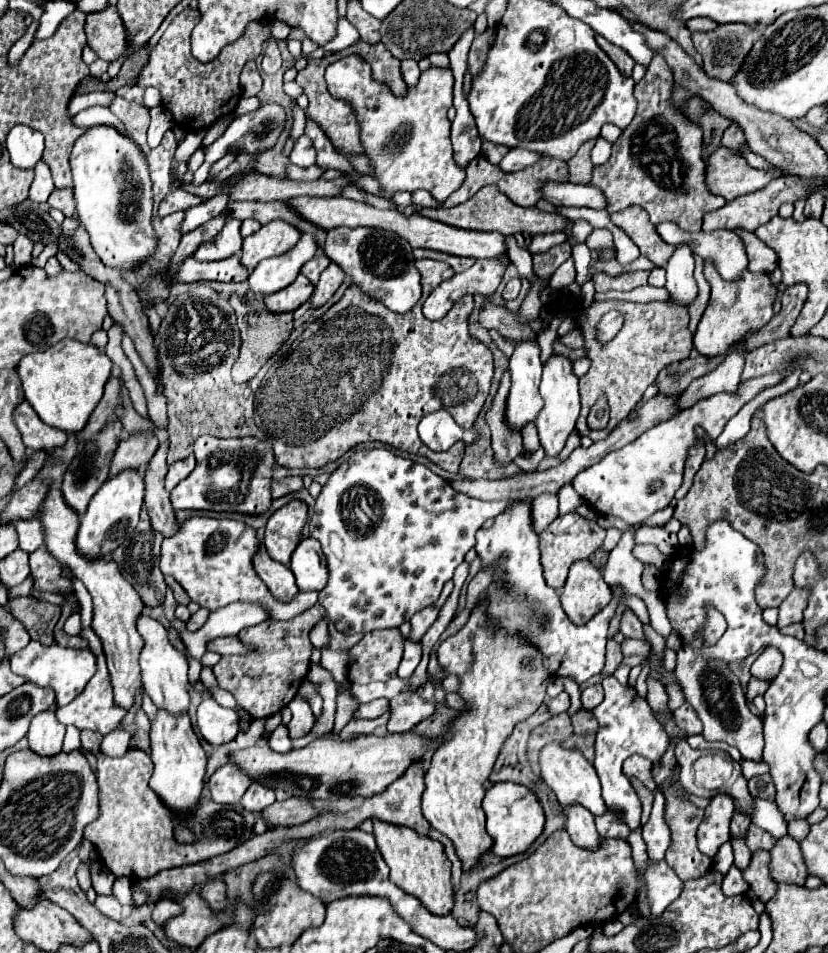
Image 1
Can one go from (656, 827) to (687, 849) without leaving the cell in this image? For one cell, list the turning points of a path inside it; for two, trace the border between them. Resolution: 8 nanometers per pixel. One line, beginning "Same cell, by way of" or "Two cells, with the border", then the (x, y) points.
Two cells, with the border (661, 791), (667, 799), (664, 817), (666, 817), (667, 824), (671, 829), (672, 838), (671, 845), (667, 848), (664, 859)

